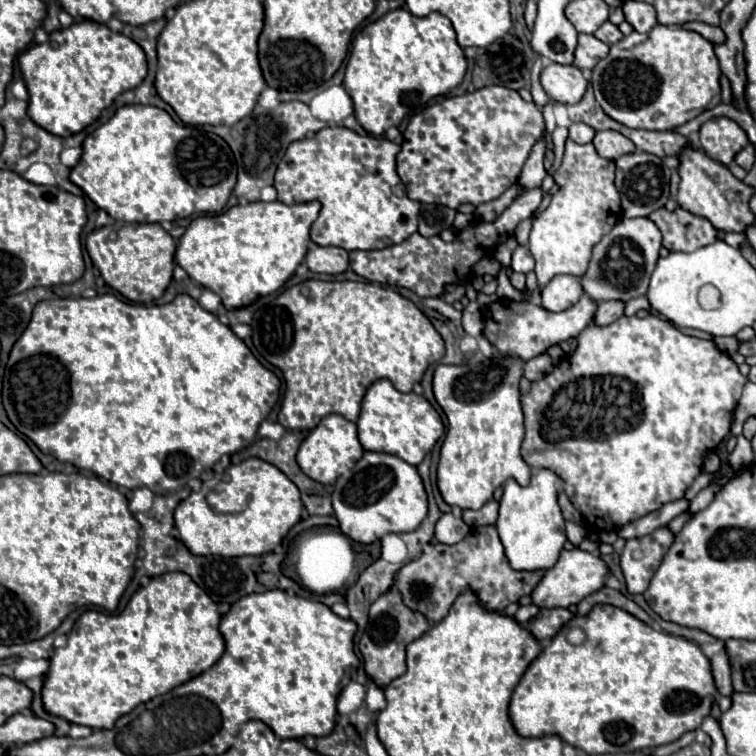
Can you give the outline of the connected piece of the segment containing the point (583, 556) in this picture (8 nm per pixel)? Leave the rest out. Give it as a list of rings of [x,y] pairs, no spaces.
[[[572,549],[572,551],[562,551],[558,563],[548,569],[544,573],[544,577],[540,579],[540,585],[536,585],[536,589],[530,593],[532,603],[538,605],[540,609],[556,609],[556,607],[570,607],[580,603],[586,595],[598,591],[604,581],[608,579],[608,567],[604,565],[604,561],[596,555],[596,553],[588,553],[582,549]]]

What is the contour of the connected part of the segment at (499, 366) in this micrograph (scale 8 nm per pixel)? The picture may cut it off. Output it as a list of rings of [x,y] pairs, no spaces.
[[[518,357],[492,359],[478,365],[438,365],[434,371],[434,395],[438,405],[448,417],[448,431],[440,449],[440,463],[436,473],[436,483],[442,499],[448,505],[460,509],[480,509],[492,499],[496,487],[506,479],[516,479],[520,485],[530,483],[530,467],[520,455],[520,443],[524,439],[522,425],[522,407],[520,407],[520,389],[518,381],[522,377],[522,361]]]

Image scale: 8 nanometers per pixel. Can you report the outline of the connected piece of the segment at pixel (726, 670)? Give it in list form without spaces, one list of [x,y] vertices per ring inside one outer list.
[[[724,649],[716,657],[712,657],[710,663],[712,663],[712,675],[714,675],[718,693],[724,697],[730,697],[734,689],[732,689],[732,681],[730,681],[730,663],[728,663]]]

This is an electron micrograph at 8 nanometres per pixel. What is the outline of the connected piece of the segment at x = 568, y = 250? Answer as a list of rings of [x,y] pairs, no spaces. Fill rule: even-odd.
[[[566,141],[566,153],[554,179],[560,189],[554,193],[550,205],[536,217],[528,241],[528,249],[536,259],[534,273],[540,287],[560,273],[580,277],[588,267],[592,245],[598,243],[620,217],[620,193],[614,185],[614,161],[602,159],[592,143],[578,145]]]

